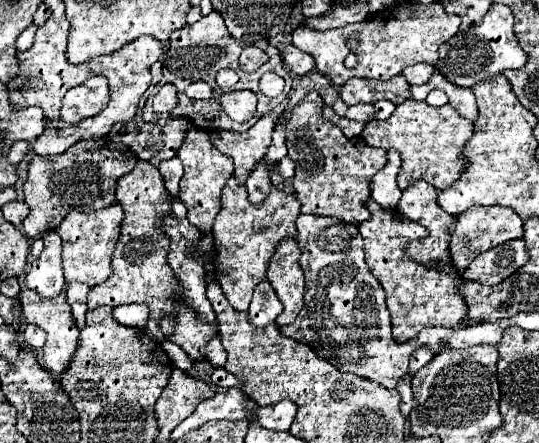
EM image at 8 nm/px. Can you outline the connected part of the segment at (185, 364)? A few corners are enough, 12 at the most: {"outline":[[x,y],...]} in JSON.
{"outline":[[174,343],[162,347],[178,369],[188,371],[194,361]]}

